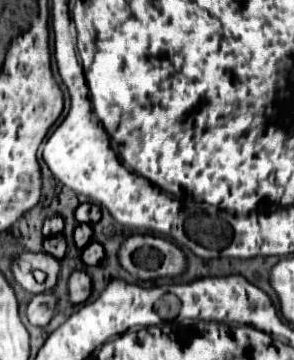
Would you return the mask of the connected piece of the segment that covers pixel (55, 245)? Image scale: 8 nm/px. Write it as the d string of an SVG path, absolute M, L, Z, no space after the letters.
M58 233L58 235L46 237L46 239L44 239L44 251L50 253L52 257L56 257L56 259L62 259L64 253L66 253L66 241L64 241L64 235Z

